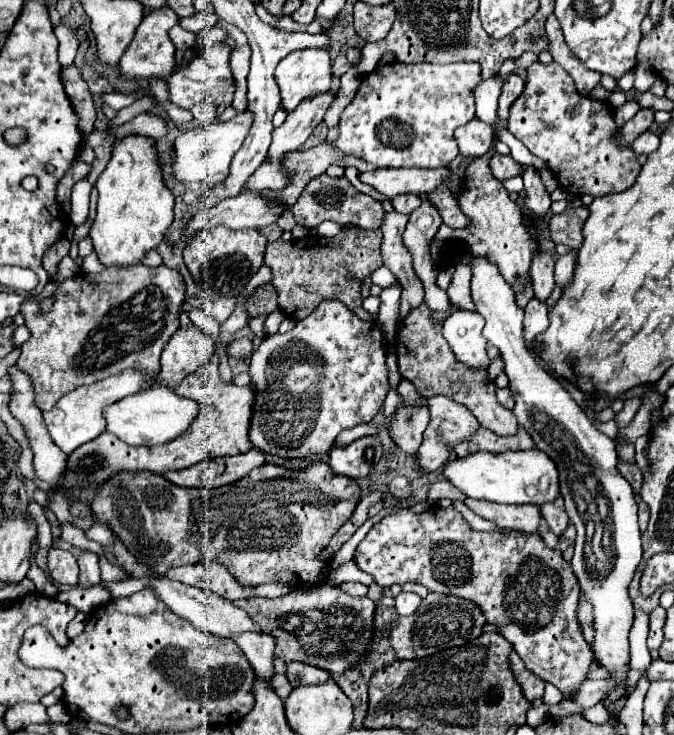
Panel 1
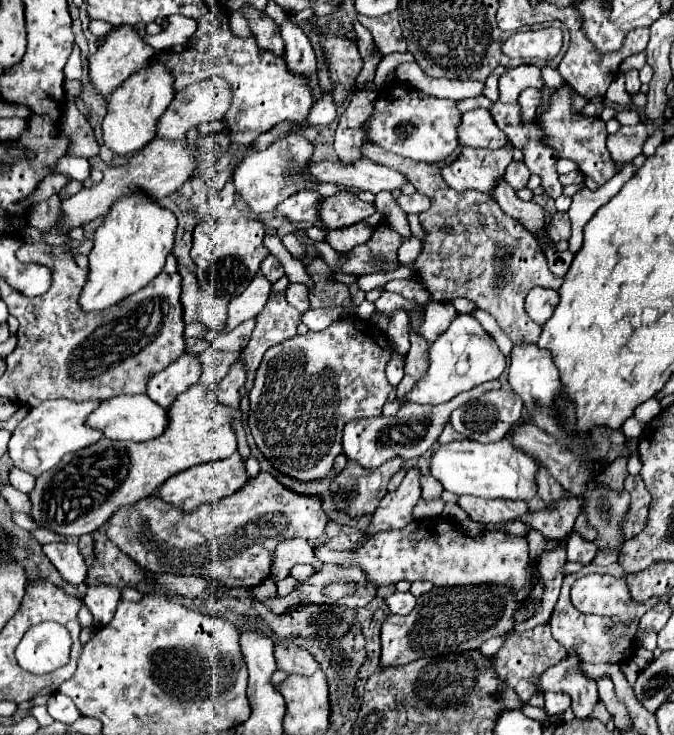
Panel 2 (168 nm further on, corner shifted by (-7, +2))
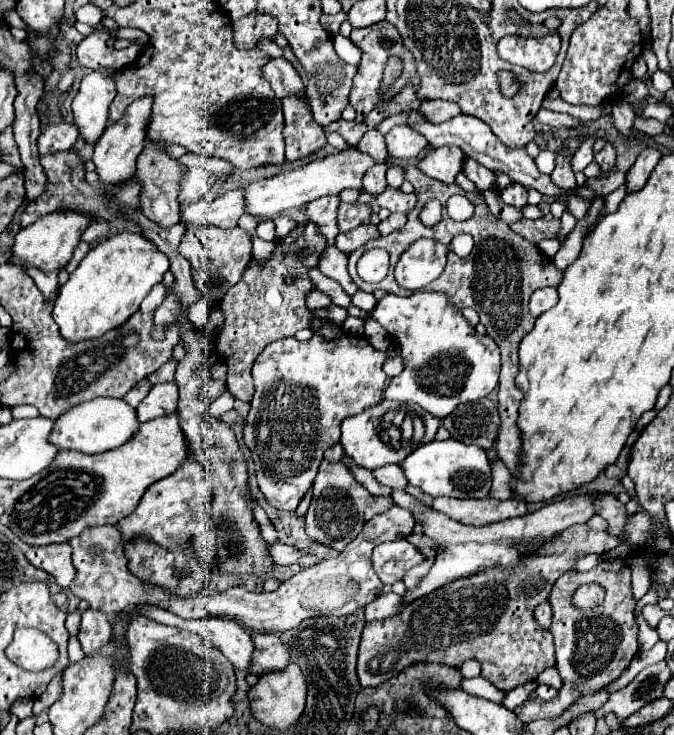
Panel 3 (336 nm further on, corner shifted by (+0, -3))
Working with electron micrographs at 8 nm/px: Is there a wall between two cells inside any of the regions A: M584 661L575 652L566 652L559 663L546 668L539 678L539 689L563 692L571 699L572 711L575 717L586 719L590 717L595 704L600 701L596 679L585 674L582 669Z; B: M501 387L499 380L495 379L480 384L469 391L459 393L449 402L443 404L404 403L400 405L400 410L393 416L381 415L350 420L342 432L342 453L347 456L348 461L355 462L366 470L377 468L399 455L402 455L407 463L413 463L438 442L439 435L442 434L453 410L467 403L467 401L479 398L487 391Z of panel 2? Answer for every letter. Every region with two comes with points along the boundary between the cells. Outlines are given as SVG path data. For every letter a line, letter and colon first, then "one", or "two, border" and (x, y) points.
A: one
B: one

